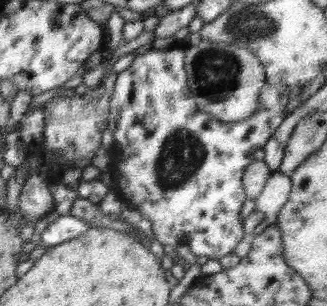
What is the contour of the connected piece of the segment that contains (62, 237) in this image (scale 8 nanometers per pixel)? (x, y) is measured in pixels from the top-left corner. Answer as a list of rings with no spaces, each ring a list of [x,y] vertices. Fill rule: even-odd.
[[[71,213],[59,215],[54,222],[51,222],[44,232],[40,234],[40,246],[48,249],[77,238],[89,227],[97,227],[92,222],[81,220]]]

